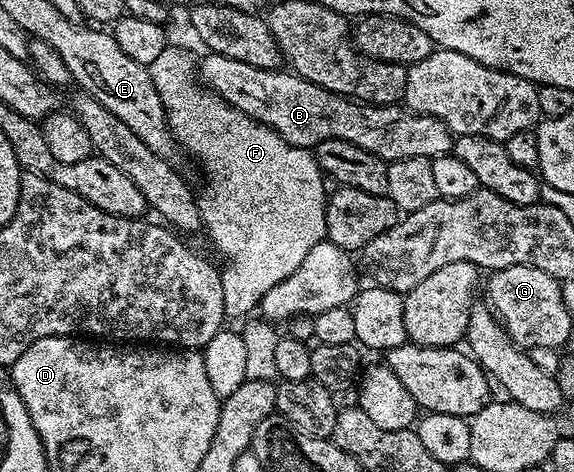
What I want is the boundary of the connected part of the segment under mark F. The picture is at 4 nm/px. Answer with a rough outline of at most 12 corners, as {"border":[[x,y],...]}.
{"border":[[188,50],[148,68],[198,160],[227,318],[326,240],[311,150],[203,87]]}

